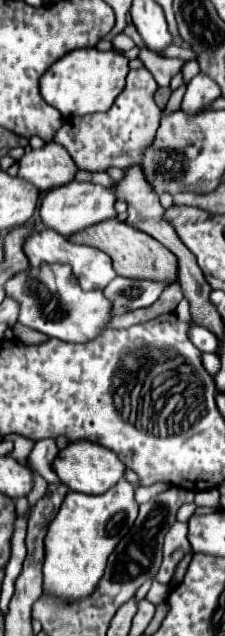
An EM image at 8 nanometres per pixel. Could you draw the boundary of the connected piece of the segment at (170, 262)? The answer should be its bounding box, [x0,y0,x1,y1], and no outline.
[68,218,176,280]

